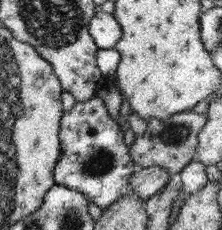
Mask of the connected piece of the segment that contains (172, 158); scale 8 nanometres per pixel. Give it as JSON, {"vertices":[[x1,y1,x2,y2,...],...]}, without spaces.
{"vertices":[[192,110,175,113,166,120,151,118,146,122,145,131,141,135,134,135,134,139,128,152,131,159,142,168,159,166,167,170,169,174,177,173,194,159,194,151,197,147,197,134,203,127,206,114,196,114]]}

